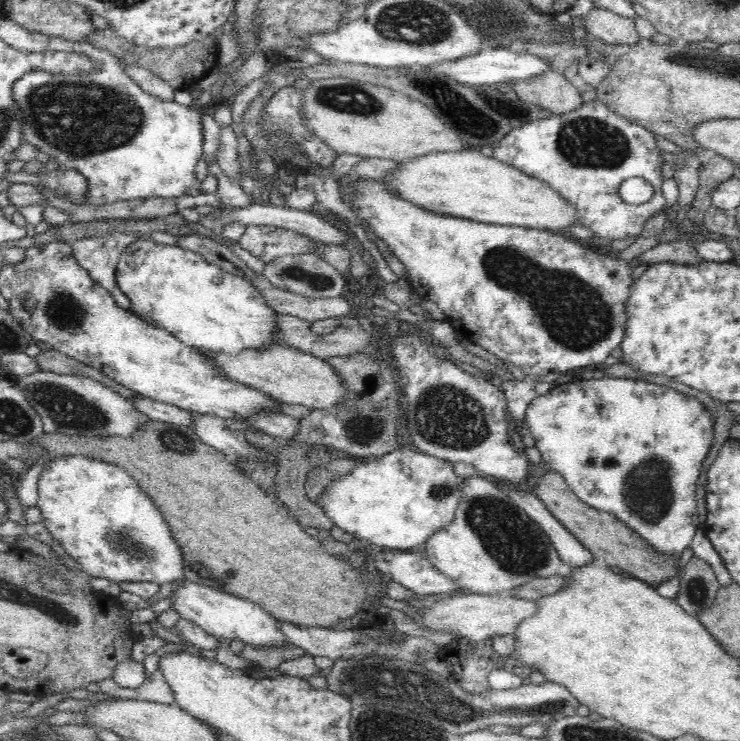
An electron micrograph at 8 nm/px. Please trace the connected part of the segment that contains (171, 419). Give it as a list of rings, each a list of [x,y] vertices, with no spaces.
[[[144,395],[132,397],[129,401],[146,416],[152,420],[161,420],[173,425],[184,425],[193,427],[193,416],[188,410],[180,407],[163,403]]]

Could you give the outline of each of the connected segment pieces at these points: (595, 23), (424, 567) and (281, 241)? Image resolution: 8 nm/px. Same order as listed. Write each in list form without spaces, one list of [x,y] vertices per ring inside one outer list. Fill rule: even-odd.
[[[594,7],[585,18],[585,33],[608,44],[636,44],[641,37],[634,27],[634,19],[620,16],[611,10]]]
[[[383,550],[374,555],[374,564],[380,574],[390,576],[404,588],[416,594],[445,594],[459,589],[451,578],[442,574],[428,559],[424,552],[411,550]]]
[[[271,225],[248,226],[238,241],[242,248],[266,263],[272,262],[280,256],[316,255],[316,250],[318,250],[316,241],[310,240],[298,232]]]

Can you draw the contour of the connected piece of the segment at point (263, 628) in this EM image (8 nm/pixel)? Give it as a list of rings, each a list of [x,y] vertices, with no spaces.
[[[184,578],[177,589],[171,594],[172,608],[179,612],[181,618],[185,618],[199,628],[206,630],[209,636],[214,636],[217,640],[229,640],[234,645],[254,647],[286,647],[290,641],[286,639],[286,634],[282,634],[278,619],[266,612],[261,606],[252,604],[248,600],[234,596],[230,593],[220,591],[206,585],[188,581]]]

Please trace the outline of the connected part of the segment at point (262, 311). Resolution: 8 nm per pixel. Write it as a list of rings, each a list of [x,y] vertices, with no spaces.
[[[138,239],[134,241],[132,244],[129,244],[122,252],[120,255],[120,260],[118,261],[118,264],[116,265],[116,280],[118,282],[118,288],[122,290],[122,293],[126,295],[126,297],[130,300],[131,303],[131,309],[134,313],[144,316],[144,317],[150,317],[155,324],[158,327],[165,328],[170,334],[173,334],[178,340],[181,340],[184,344],[192,347],[197,347],[198,349],[210,349],[212,351],[222,351],[226,354],[232,355],[232,354],[238,354],[242,349],[257,349],[261,348],[261,346],[264,345],[269,345],[270,343],[278,343],[281,344],[280,342],[277,342],[277,334],[279,333],[279,330],[277,330],[277,322],[275,321],[275,316],[277,315],[277,312],[273,309],[270,308],[270,305],[266,305],[266,301],[264,301],[264,297],[258,293],[258,289],[250,283],[249,280],[244,279],[242,276],[234,276],[233,274],[230,274],[230,272],[226,272],[222,270],[217,264],[210,264],[208,260],[204,260],[203,256],[201,254],[198,254],[197,252],[191,251],[191,250],[186,250],[184,248],[180,248],[177,244],[176,245],[165,245],[165,244],[160,244],[157,243],[155,240],[152,239]]]

